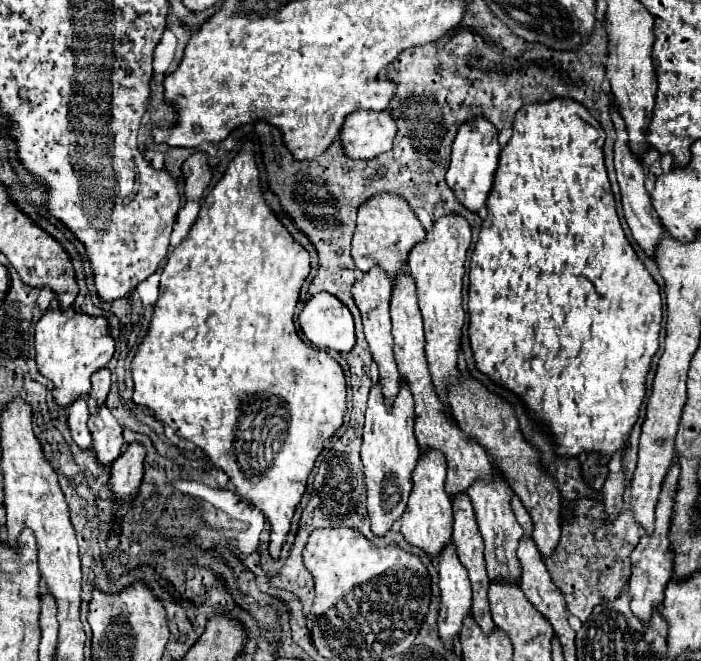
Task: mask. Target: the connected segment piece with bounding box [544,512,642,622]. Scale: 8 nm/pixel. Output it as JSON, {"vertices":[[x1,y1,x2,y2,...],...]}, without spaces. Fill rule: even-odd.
{"vertices":[[630,512,620,514,614,524,596,522,596,538,582,532,576,524,562,528,560,546,544,562,554,584,564,592,568,610,582,622,586,622,594,606,612,602,620,596,630,578,630,552,632,548,636,548,640,536,642,530,638,528]]}

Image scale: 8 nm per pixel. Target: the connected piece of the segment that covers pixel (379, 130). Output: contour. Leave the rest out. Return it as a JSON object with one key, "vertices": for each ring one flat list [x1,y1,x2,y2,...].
{"vertices":[[358,110,346,116,338,138,344,156,352,160,372,160,374,156,392,150,396,124,386,110]]}

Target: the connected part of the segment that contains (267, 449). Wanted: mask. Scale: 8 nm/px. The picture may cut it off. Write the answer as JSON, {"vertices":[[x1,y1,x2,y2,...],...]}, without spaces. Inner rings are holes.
{"vertices":[[252,142,244,146,242,152,236,154,236,158,230,162,226,174,220,178,220,182,210,190,210,194,202,200,200,204,200,214,188,236,184,238,182,244,178,244,170,256,168,262,162,270,160,278,160,296,156,300,156,308,150,320,148,334,144,336,142,344,138,346,138,352,132,360,132,378,134,378,134,404,148,408,156,420,172,426,176,430,176,436,186,438,194,442,212,464,216,464,222,472,228,474,228,478,234,484,234,494,244,502,248,500,250,506,258,508,266,520,270,522,270,546,268,554,278,560,280,558,280,548,282,542,290,530,290,520,292,514,306,490,306,480,314,468,314,462,318,454,324,448,324,442,342,426,344,414,346,414,346,378,336,360,332,360,324,350,312,348,304,344,294,328,294,310,298,304,298,294,300,288,310,272,310,254,292,240,288,230,280,224,280,220,270,212,268,204,264,202,260,182,258,182,258,168,254,164,252,156],[186,330,194,330,196,336,192,340,186,340]]}

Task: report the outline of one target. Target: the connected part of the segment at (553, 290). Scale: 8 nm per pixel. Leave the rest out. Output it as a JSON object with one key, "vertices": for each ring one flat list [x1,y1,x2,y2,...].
{"vertices":[[550,100,544,104,528,104,518,110,518,116,514,118,514,134,510,142,500,152,498,146,498,132,496,128,484,120,476,118,468,124,462,124,458,130,458,136,452,146,452,160,450,168,446,172,446,184,454,190,456,198,462,206,466,206,470,212,480,212,486,206,486,220,480,230,480,238,476,242,472,260,470,260,470,284,468,284,468,316,470,316,470,346,476,360,476,370,486,374,492,382,504,386,506,390,514,392,522,404,532,414,532,420,546,428,546,432,552,436,552,442,556,446,556,456,574,458,582,452,590,454,596,452,600,458,600,466,606,466,610,458,616,452,624,452,628,446,628,438,632,432,632,426,638,420,642,400,646,396,646,376,650,372,650,362,654,354,658,352,658,334,660,334,660,322,662,322,662,300,660,300,660,288,654,282,654,278,648,274,644,264,638,260,634,248,624,236,624,230,620,226,618,214,614,210,614,196,610,190,608,174,604,168,604,130,598,124,596,118,578,102,574,100]]}

